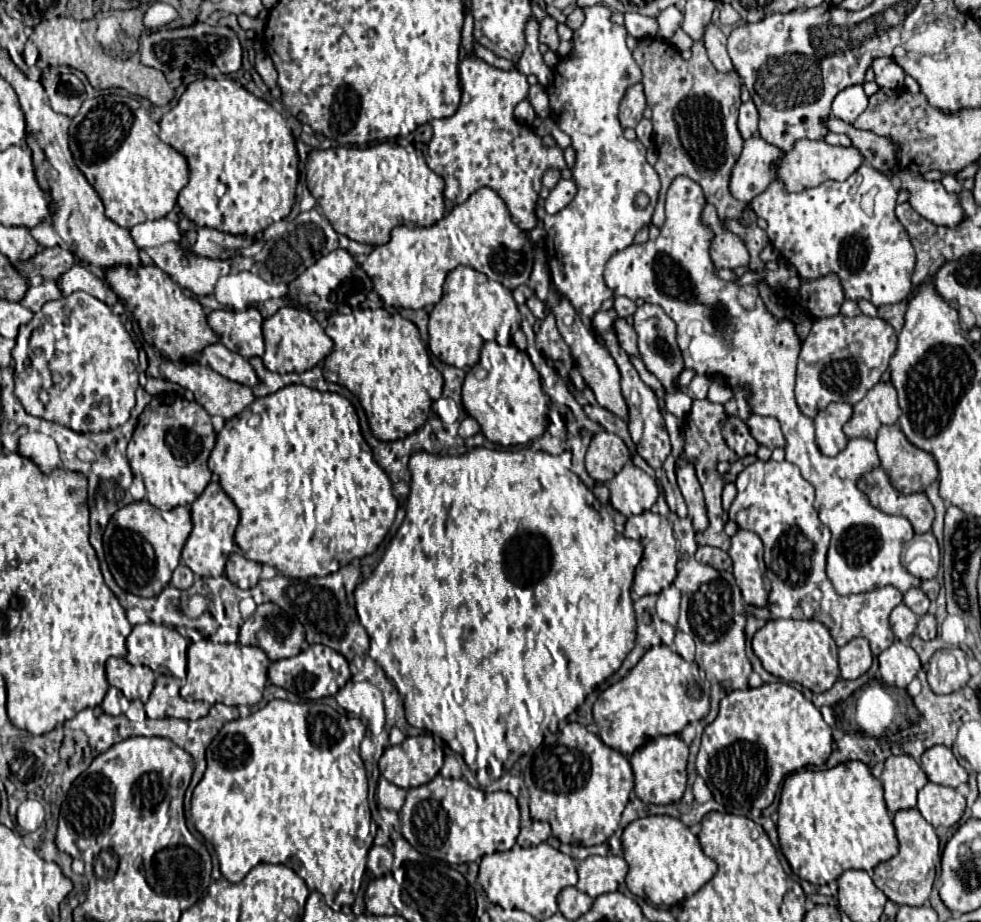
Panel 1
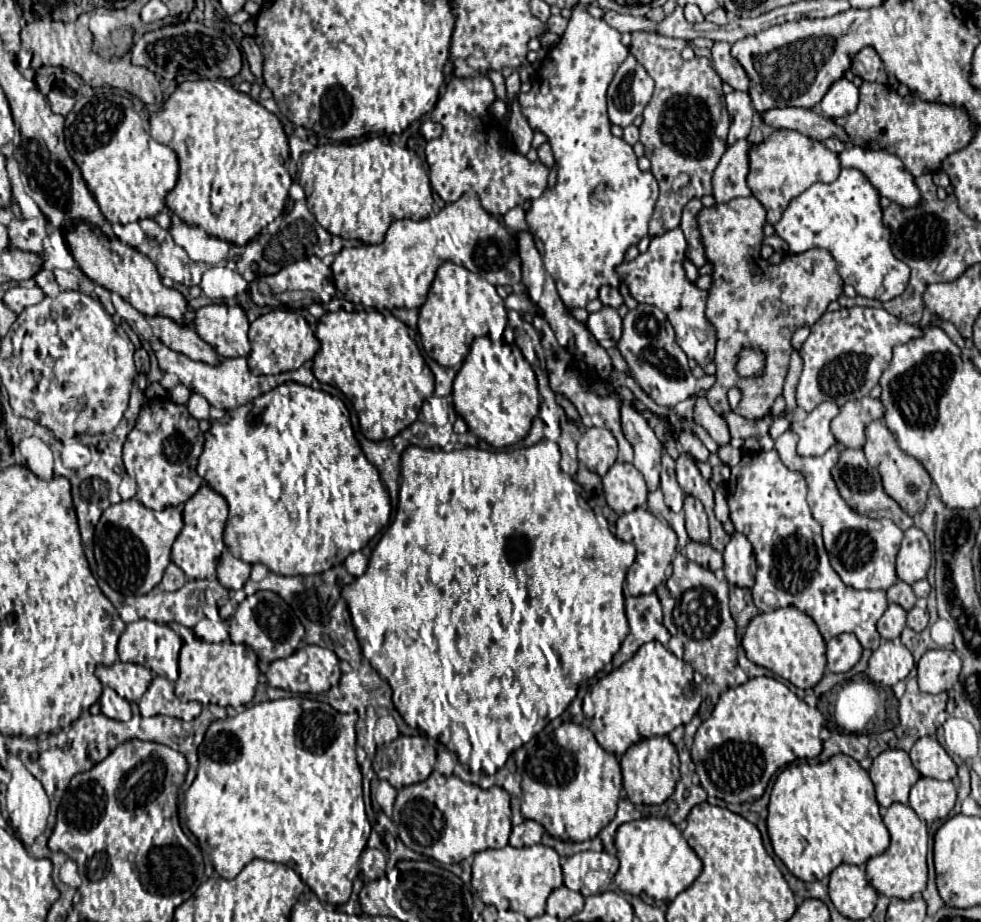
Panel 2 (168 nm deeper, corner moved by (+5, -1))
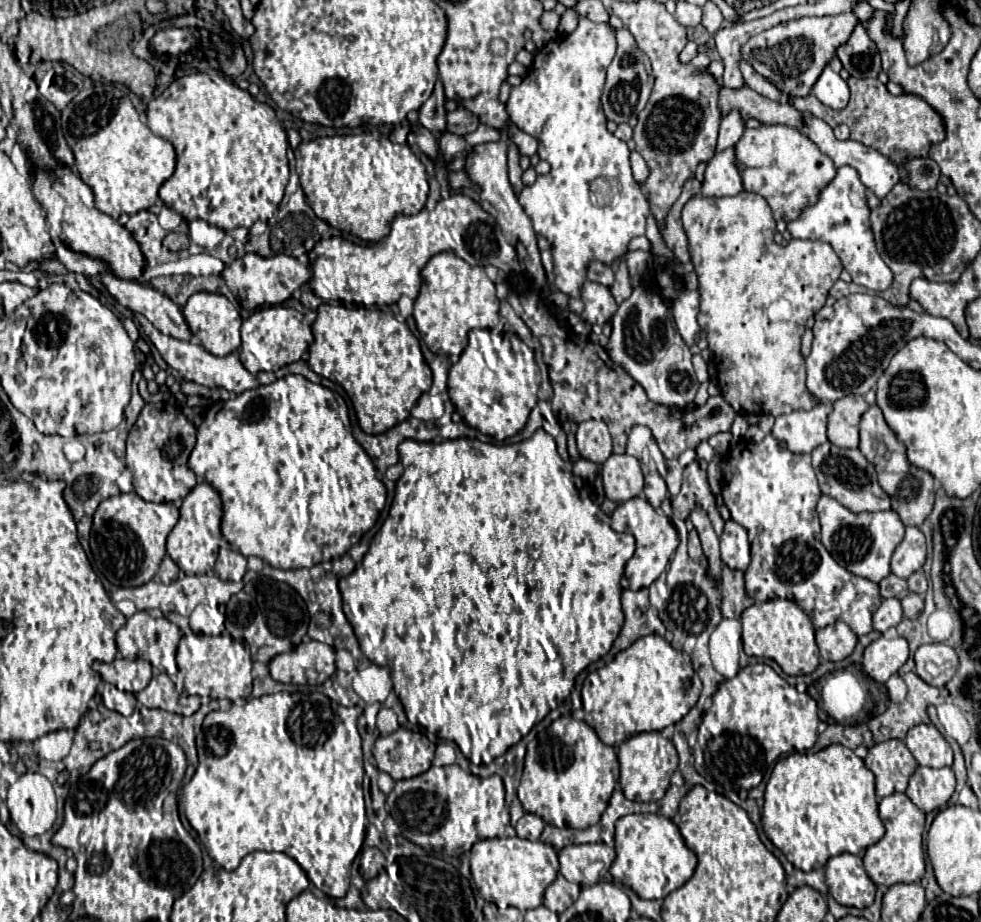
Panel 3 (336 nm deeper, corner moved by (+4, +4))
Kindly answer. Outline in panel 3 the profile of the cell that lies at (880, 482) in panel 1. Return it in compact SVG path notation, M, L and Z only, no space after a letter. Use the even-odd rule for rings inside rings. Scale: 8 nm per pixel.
M826 441L812 451L812 467L818 477L822 493L834 497L852 513L890 511L892 509L890 497L886 495L886 491L882 491L882 487L878 483L874 465L860 453L860 449L842 449L842 447L832 445L830 441Z

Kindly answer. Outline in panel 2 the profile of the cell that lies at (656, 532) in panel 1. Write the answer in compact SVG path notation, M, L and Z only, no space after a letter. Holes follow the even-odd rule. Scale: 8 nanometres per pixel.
M635 508L633 512L623 514L615 524L615 535L621 540L630 540L637 546L637 558L633 566L627 570L627 588L633 596L651 594L659 584L665 582L665 572L671 564L671 556L677 546L675 530L665 524L661 518L653 516L645 508Z

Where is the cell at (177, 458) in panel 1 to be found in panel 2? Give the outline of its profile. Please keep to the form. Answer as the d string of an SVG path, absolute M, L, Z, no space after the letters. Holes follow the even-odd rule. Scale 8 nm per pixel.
M161 398L161 402L147 400L123 445L124 476L127 474L137 480L135 498L151 510L187 502L201 486L201 478L195 472L201 450L203 434L185 406L179 406L169 398Z

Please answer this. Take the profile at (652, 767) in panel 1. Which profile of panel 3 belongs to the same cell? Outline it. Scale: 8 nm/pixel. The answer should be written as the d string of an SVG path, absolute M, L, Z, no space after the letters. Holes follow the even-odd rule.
M638 733L618 745L620 761L620 785L629 800L638 802L660 801L670 787L670 777L678 769L678 753L666 737L660 733Z

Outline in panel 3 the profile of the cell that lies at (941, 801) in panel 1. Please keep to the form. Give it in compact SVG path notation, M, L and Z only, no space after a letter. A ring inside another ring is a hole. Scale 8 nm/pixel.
M918 767L916 773L910 777L906 795L920 811L930 813L934 809L946 807L948 799L954 793L954 787L956 787L956 779L950 767L942 767L942 769Z

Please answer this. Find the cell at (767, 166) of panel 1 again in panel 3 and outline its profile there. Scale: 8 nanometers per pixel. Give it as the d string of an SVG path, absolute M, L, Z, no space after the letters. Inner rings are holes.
M734 147L716 153L706 165L704 185L700 193L704 197L728 197L728 195L738 195L742 191L744 191L744 185L736 165Z

